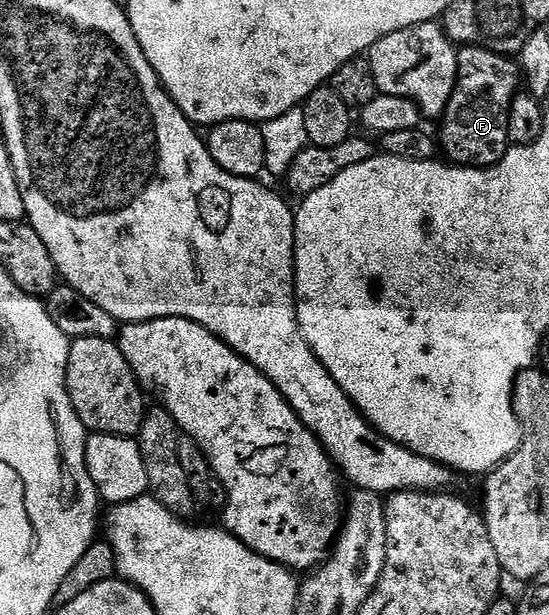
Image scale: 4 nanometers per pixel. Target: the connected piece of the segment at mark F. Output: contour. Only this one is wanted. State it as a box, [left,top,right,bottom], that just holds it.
[437,46,521,170]

